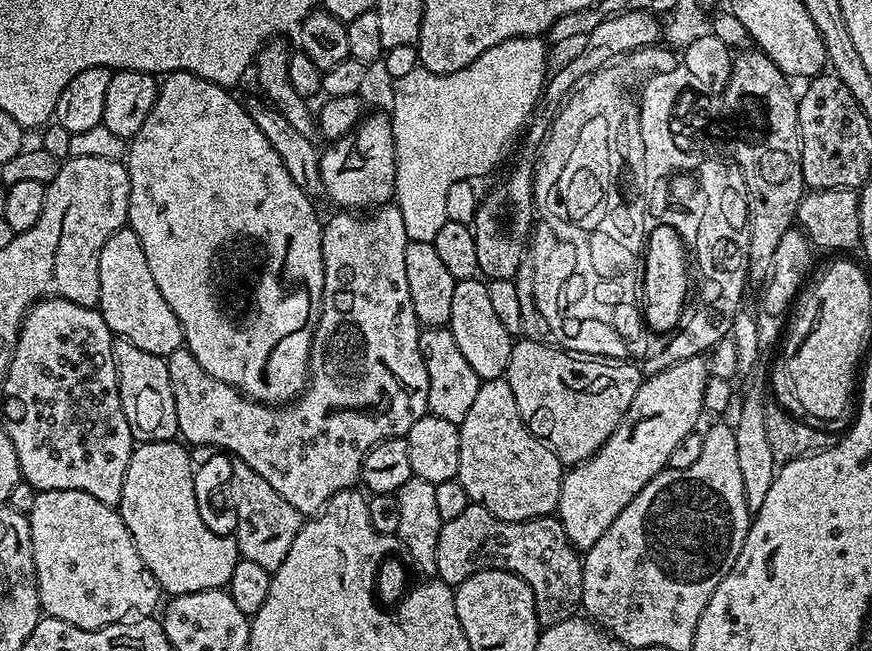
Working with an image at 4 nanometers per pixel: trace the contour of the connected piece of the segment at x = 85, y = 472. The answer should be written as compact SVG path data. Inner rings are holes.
M57 296L38 301L24 315L8 380L2 385L2 427L14 441L14 450L18 450L23 483L41 492L82 490L86 494L94 494L98 502L119 505L134 441L120 401L113 339L111 330L96 308L83 308Z

